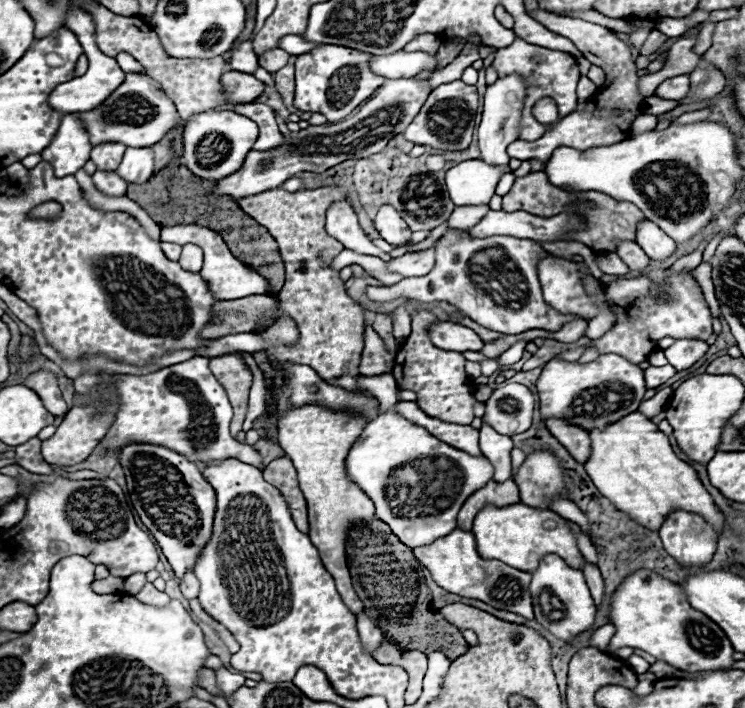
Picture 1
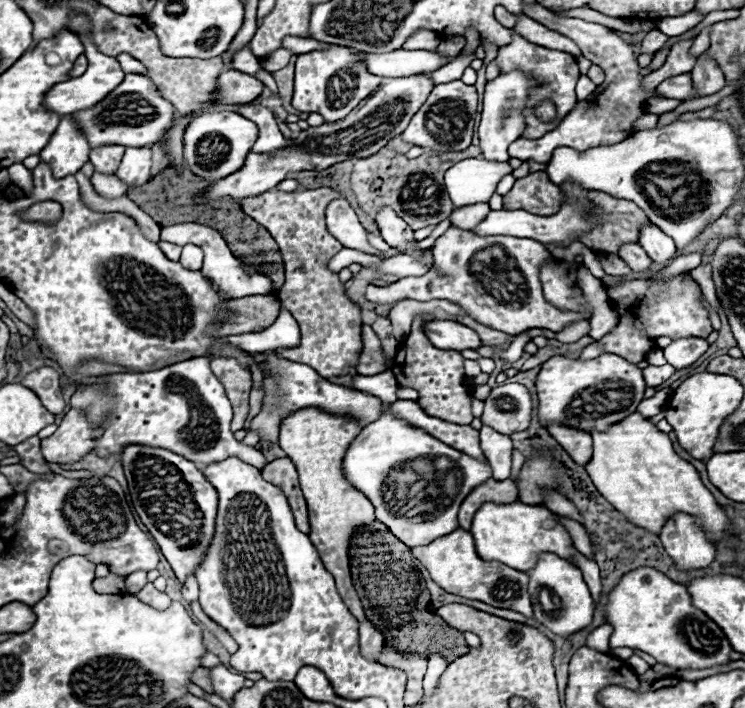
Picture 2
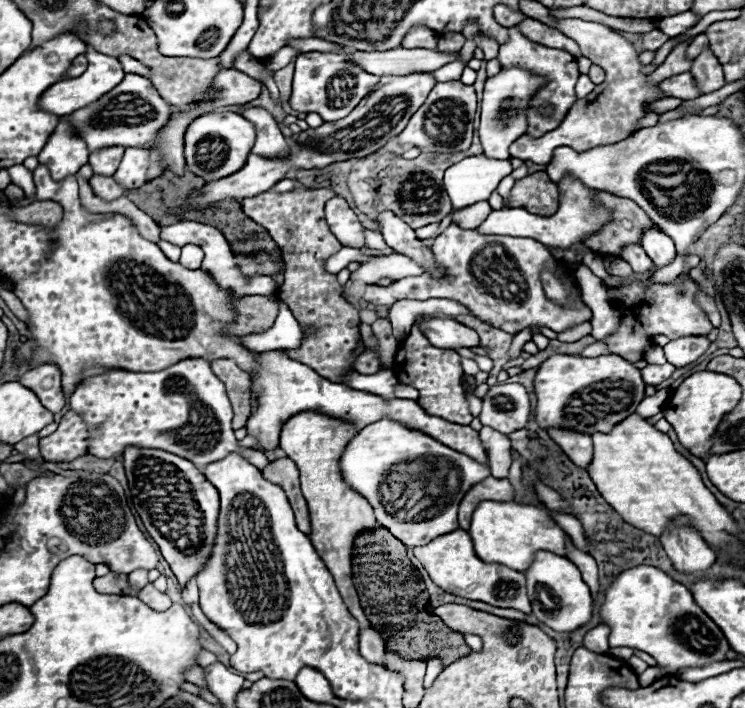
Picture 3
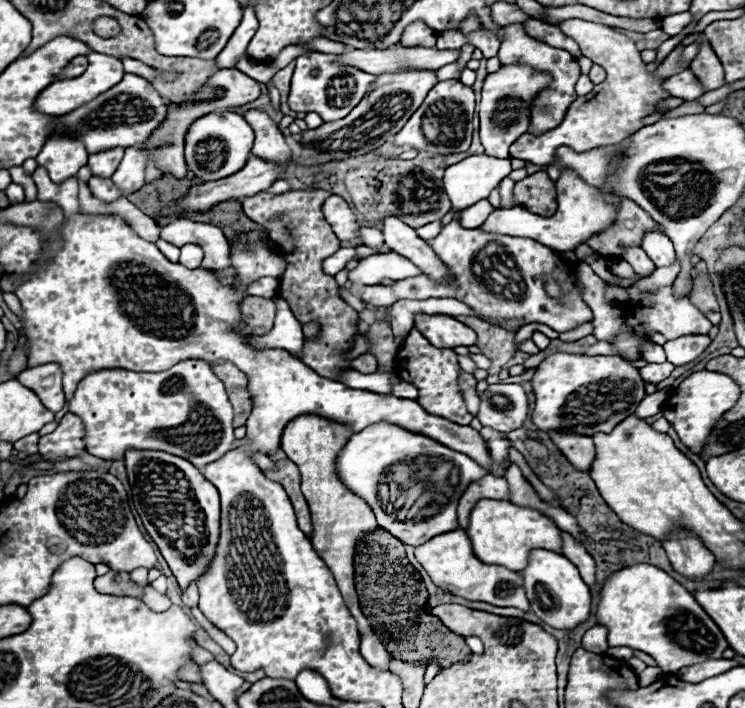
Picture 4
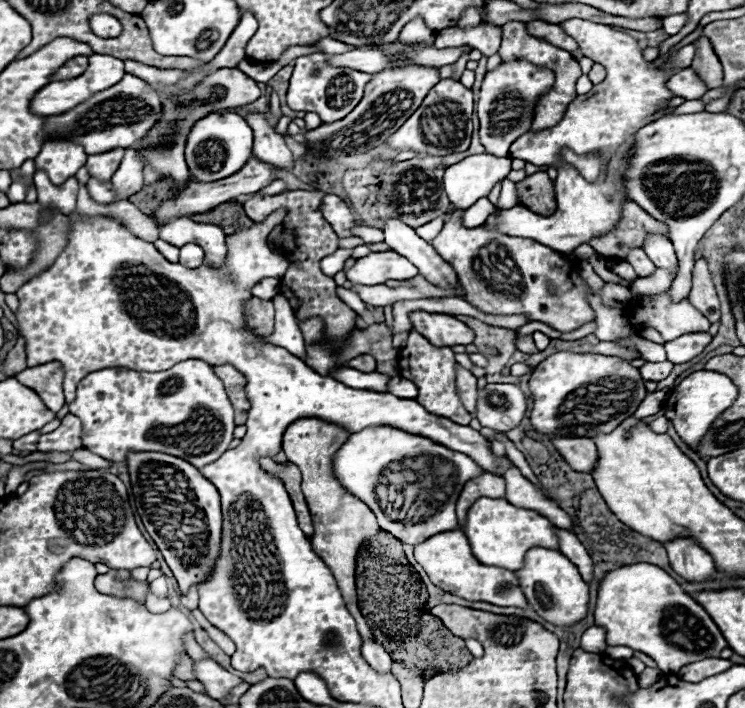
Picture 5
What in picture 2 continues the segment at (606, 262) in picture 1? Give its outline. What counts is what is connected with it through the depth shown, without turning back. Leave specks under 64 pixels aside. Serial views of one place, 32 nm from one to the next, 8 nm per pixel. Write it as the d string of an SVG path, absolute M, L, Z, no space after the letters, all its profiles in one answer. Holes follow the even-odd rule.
M604 254L600 258L600 262L602 262L602 268L606 270L606 274L610 274L610 276L626 276L632 272L628 268L628 264L624 264L624 260L618 258L618 254Z

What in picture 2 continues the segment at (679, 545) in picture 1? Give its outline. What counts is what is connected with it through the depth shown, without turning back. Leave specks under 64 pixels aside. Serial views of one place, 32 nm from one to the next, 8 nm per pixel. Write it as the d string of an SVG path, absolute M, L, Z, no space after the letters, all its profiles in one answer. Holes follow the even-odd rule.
M674 514L662 528L660 540L678 570L704 570L714 562L716 548L694 516Z

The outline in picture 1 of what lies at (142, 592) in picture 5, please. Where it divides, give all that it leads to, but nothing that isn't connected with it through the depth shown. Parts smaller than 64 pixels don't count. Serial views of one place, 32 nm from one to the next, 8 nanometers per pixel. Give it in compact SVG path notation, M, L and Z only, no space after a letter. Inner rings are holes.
M108 576L108 578L94 580L92 590L98 594L122 594L124 592L124 578Z

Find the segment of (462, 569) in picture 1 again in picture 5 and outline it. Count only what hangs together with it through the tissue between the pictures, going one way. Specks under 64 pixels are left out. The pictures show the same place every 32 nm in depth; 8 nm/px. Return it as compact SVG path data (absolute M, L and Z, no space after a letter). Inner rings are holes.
M462 530L440 532L438 536L430 536L428 540L416 544L414 558L426 570L426 574L430 576L434 586L438 586L454 596L460 596L460 598L472 600L472 602L488 602L488 604L496 604L496 606L526 608L526 598L520 590L520 584L518 584L518 578L514 576L514 572L498 568L498 566L480 564L472 556L470 544Z

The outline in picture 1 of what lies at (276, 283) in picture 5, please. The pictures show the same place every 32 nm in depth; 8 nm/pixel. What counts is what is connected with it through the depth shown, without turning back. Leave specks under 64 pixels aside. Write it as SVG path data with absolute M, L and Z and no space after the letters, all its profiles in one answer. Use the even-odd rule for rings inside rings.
M176 224L176 226L164 226L160 240L172 242L172 244L196 244L204 250L204 266L202 266L200 274L208 282L210 290L216 292L214 296L218 300L244 298L244 296L252 296L252 294L268 294L268 286L270 286L268 280L264 276L260 276L258 272L252 272L250 268L246 268L240 260L236 260L218 232L198 226L198 224Z

